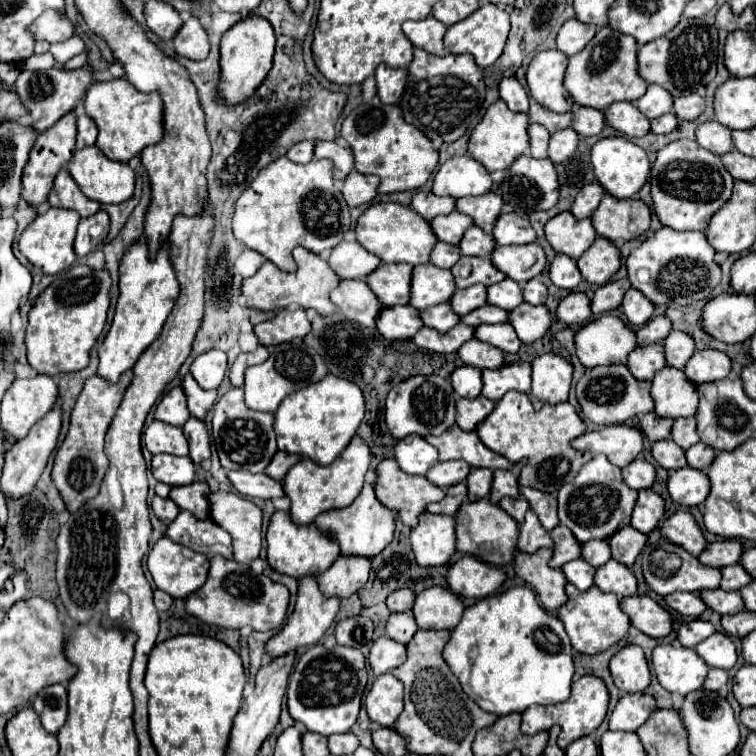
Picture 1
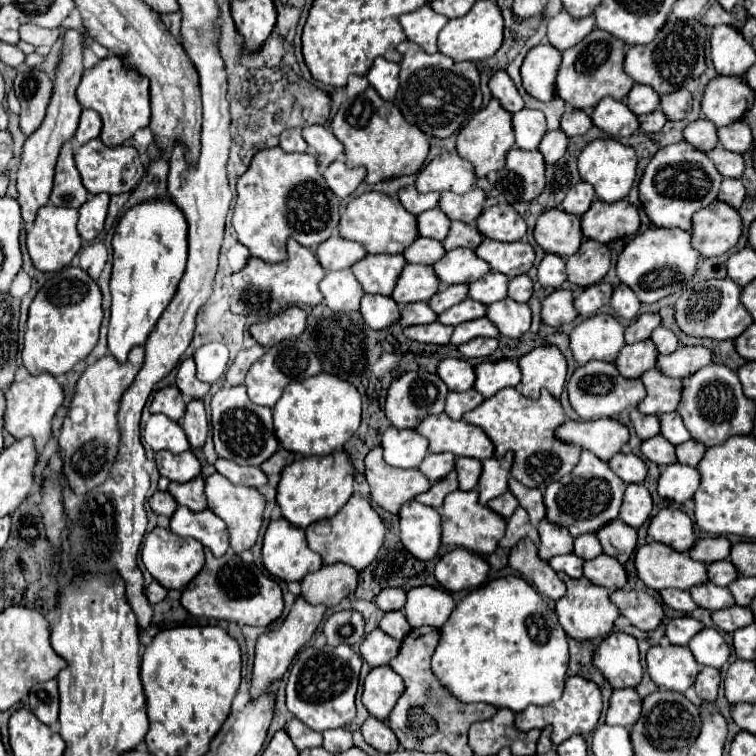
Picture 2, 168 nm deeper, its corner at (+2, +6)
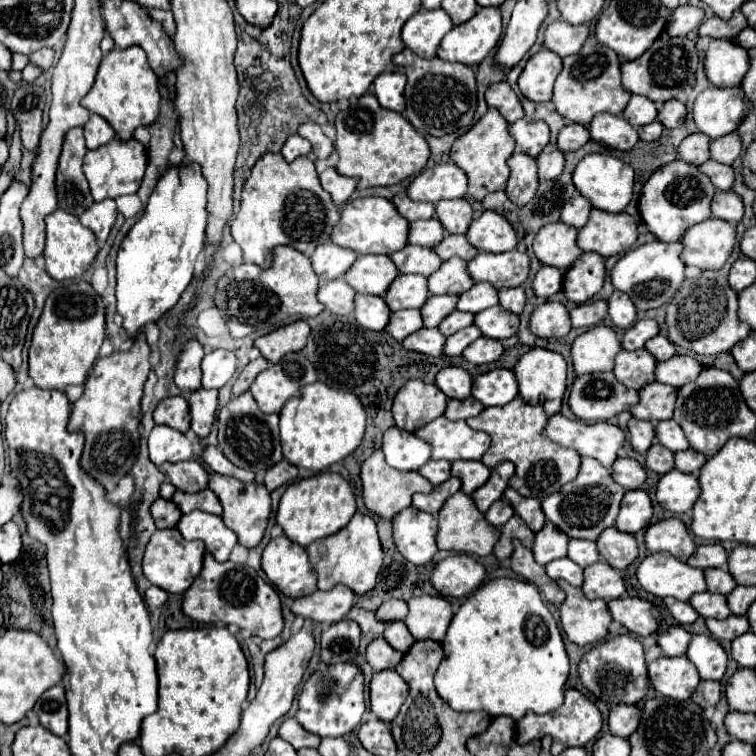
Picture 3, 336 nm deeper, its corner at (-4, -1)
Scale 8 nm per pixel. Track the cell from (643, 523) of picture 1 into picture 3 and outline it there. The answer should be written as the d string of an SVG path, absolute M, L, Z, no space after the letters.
M630 490L624 494L614 526L620 532L636 534L638 530L648 526L650 518L652 518L652 502L648 494L644 490Z

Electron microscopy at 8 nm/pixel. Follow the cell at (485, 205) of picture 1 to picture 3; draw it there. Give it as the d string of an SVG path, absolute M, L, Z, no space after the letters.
M466 198L440 200L436 204L436 218L448 234L464 234L472 222L472 206Z

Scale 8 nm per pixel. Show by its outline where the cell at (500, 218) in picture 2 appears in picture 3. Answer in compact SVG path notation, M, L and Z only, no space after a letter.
M490 210L472 220L466 240L480 252L508 252L516 248L516 232L512 224L504 216Z

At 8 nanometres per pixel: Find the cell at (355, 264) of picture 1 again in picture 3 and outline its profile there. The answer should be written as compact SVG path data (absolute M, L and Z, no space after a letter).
M330 242L316 246L316 250L310 258L312 268L314 268L316 276L320 278L320 282L344 276L354 260L356 260L356 254L352 250L340 248Z

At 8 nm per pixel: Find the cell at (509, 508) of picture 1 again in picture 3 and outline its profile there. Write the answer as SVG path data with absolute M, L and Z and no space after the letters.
M506 498L496 500L496 502L492 504L492 508L488 508L488 512L484 512L486 522L492 524L492 526L496 526L496 528L500 528L502 524L506 524L512 516L514 516L514 510L512 510L512 506L508 504Z

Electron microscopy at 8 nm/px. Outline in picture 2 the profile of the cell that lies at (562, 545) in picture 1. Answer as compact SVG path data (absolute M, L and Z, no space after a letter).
M542 519L538 531L540 531L540 545L538 545L540 559L550 561L556 555L572 551L574 539L570 537L570 533L566 533L566 529L562 529L562 525L554 525L552 521Z

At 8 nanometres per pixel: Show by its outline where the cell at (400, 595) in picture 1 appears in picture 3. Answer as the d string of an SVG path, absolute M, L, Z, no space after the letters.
M388 600L376 610L376 618L380 622L394 622L394 620L404 620L408 614L408 606L404 600Z

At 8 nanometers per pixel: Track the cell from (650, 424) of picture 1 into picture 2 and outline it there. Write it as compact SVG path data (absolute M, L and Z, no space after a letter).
M632 409L630 419L632 419L632 425L640 439L646 441L646 439L658 435L658 417L656 415L644 415L644 413L638 413L636 409Z

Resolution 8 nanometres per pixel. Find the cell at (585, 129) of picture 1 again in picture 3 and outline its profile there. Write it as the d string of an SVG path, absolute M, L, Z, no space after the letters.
M566 124L556 138L556 146L560 152L566 154L566 152L582 148L588 140L590 140L590 134L582 124Z

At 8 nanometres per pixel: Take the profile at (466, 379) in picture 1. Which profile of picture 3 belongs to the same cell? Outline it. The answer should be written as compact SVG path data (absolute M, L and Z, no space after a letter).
M448 366L436 374L436 386L448 398L468 398L470 388L472 388L472 378L464 368Z

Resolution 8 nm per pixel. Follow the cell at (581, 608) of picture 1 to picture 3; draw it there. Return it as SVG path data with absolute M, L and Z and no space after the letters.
M558 580L558 586L566 592L566 600L560 606L560 624L568 640L578 646L602 642L608 636L608 624L612 622L606 602L588 600L582 588L572 588L564 580Z

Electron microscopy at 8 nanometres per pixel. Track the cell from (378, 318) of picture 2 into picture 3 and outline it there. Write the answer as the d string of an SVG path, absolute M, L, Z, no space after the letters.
M360 296L354 298L354 316L358 324L366 330L384 330L390 318L390 310L380 296Z

